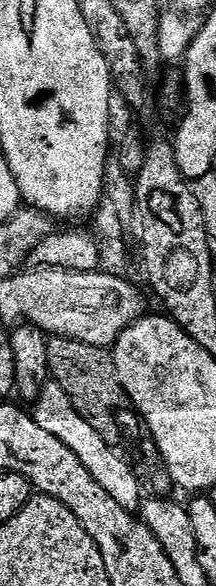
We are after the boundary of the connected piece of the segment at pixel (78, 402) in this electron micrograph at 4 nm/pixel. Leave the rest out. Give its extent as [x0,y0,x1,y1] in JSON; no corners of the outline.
[48,337,141,447]

